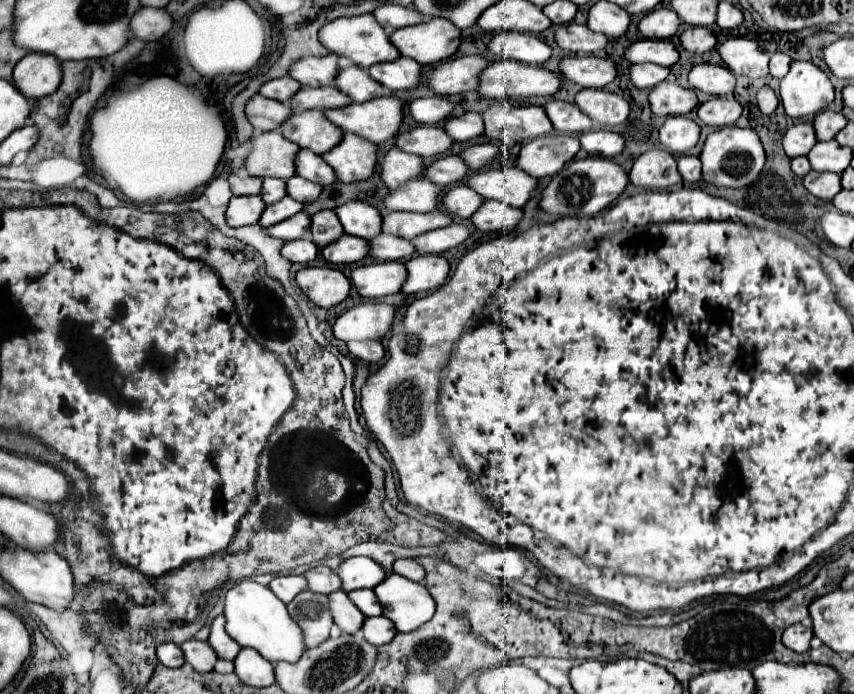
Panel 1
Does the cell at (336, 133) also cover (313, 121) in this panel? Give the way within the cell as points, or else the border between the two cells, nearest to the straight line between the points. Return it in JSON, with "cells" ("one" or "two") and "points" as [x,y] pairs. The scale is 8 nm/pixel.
{"cells":"one","points":[[325,125]]}

